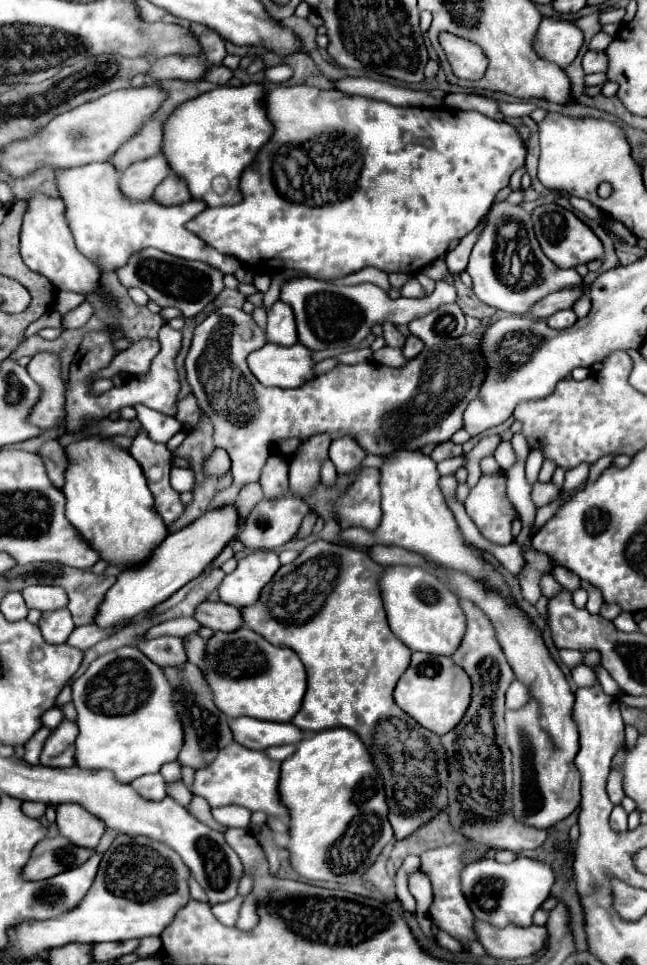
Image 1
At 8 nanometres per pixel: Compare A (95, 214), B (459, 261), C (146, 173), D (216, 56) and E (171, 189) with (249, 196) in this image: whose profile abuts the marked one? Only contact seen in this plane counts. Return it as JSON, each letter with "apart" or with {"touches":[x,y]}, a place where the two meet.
{"A":{"touches":[208,243]},"B":{"touches":[472,229]},"C":"apart","D":"apart","E":"apart"}

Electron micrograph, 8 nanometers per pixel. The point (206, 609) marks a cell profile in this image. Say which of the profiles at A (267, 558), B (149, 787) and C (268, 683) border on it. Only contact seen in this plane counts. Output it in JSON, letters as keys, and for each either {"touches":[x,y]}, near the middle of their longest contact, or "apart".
{"A":{"touches":[229,604]},"B":"apart","C":{"touches":[231,631]}}

